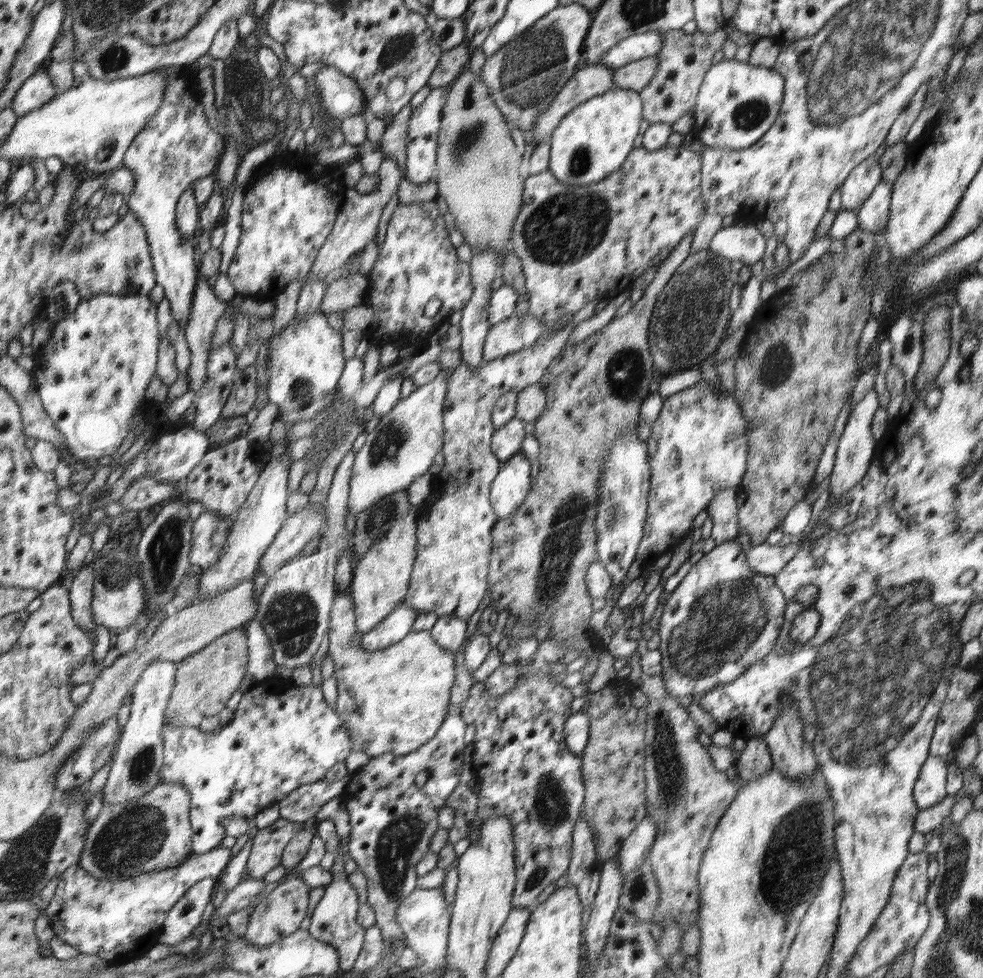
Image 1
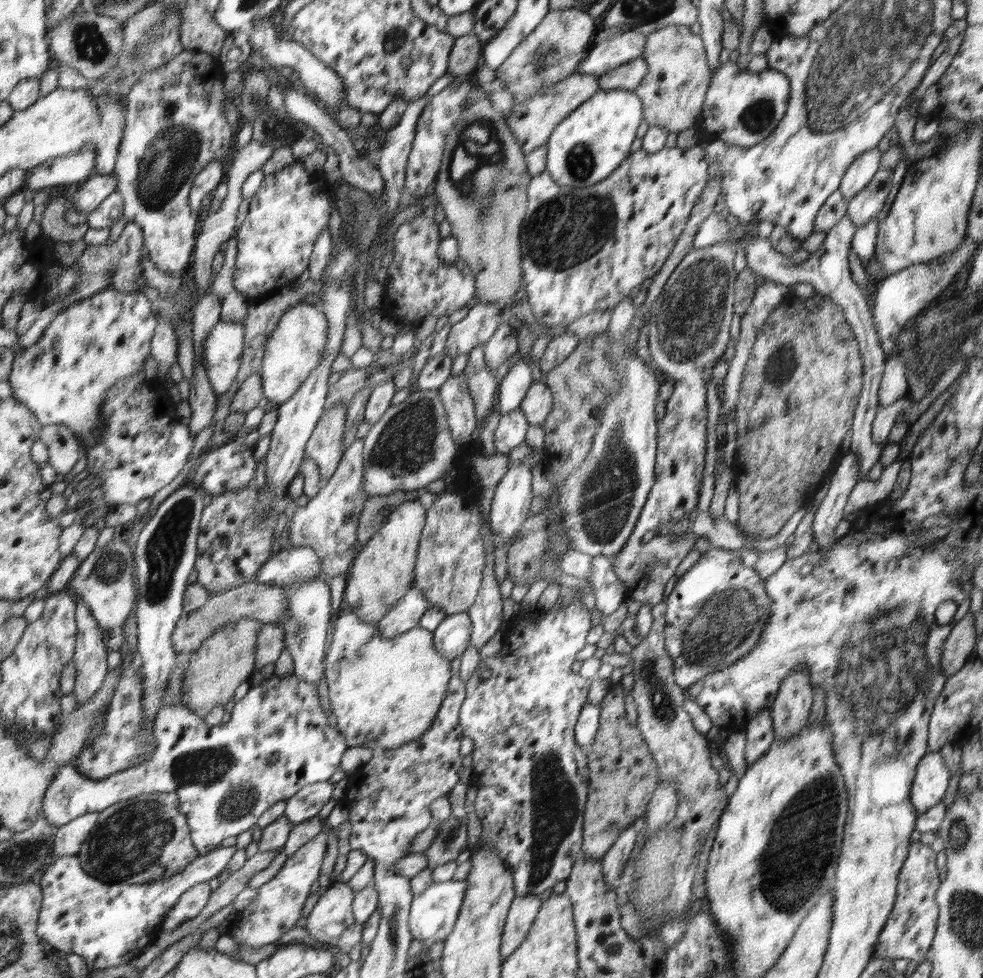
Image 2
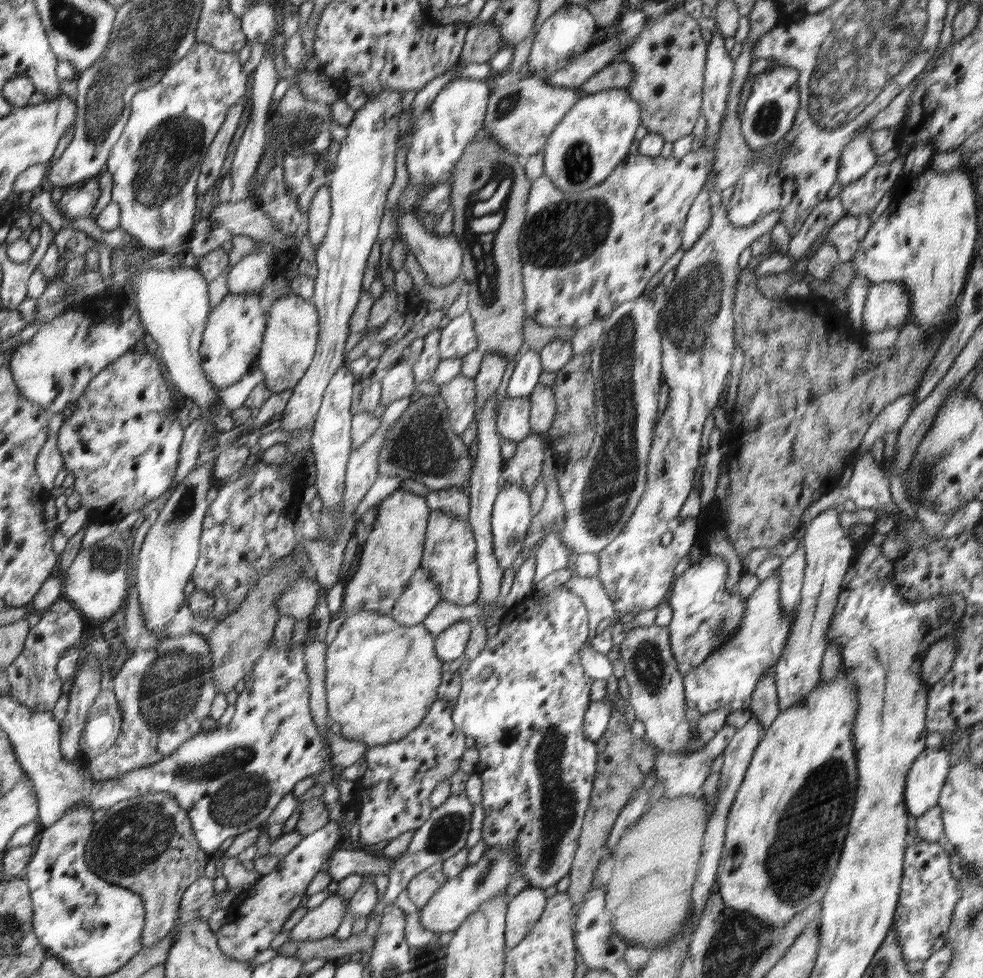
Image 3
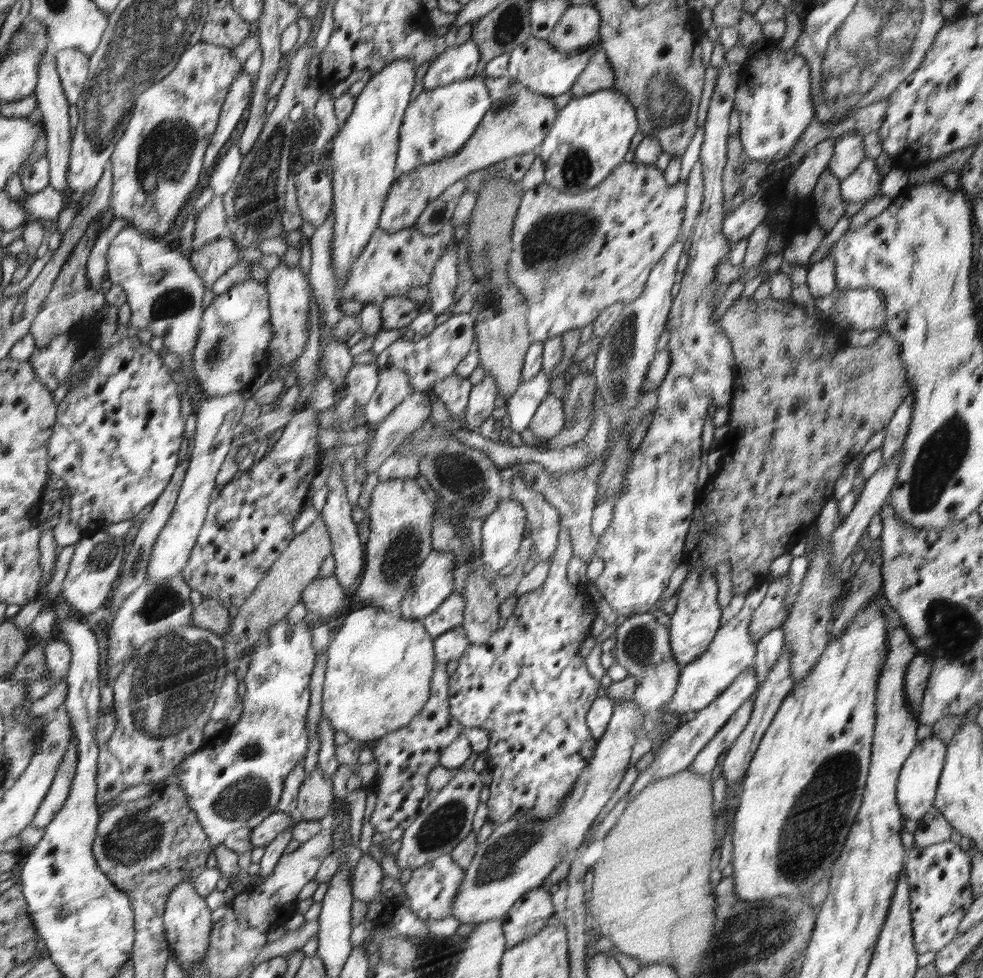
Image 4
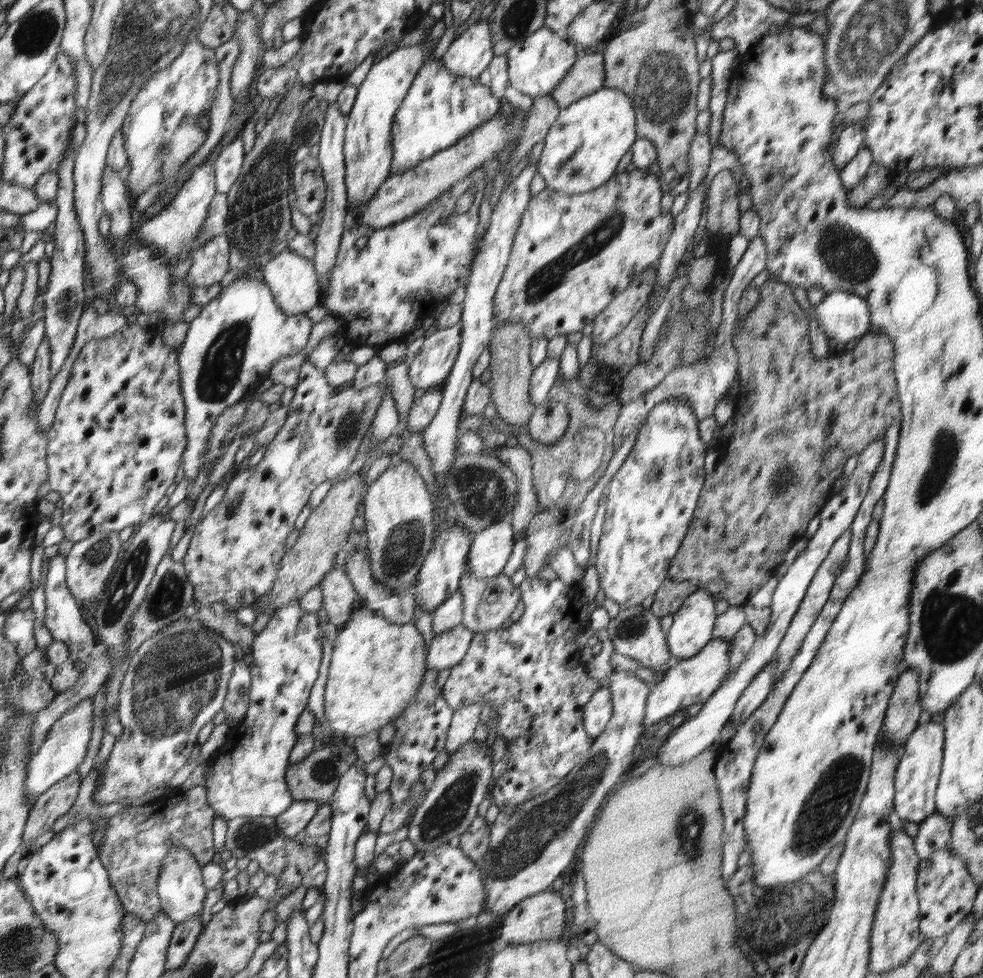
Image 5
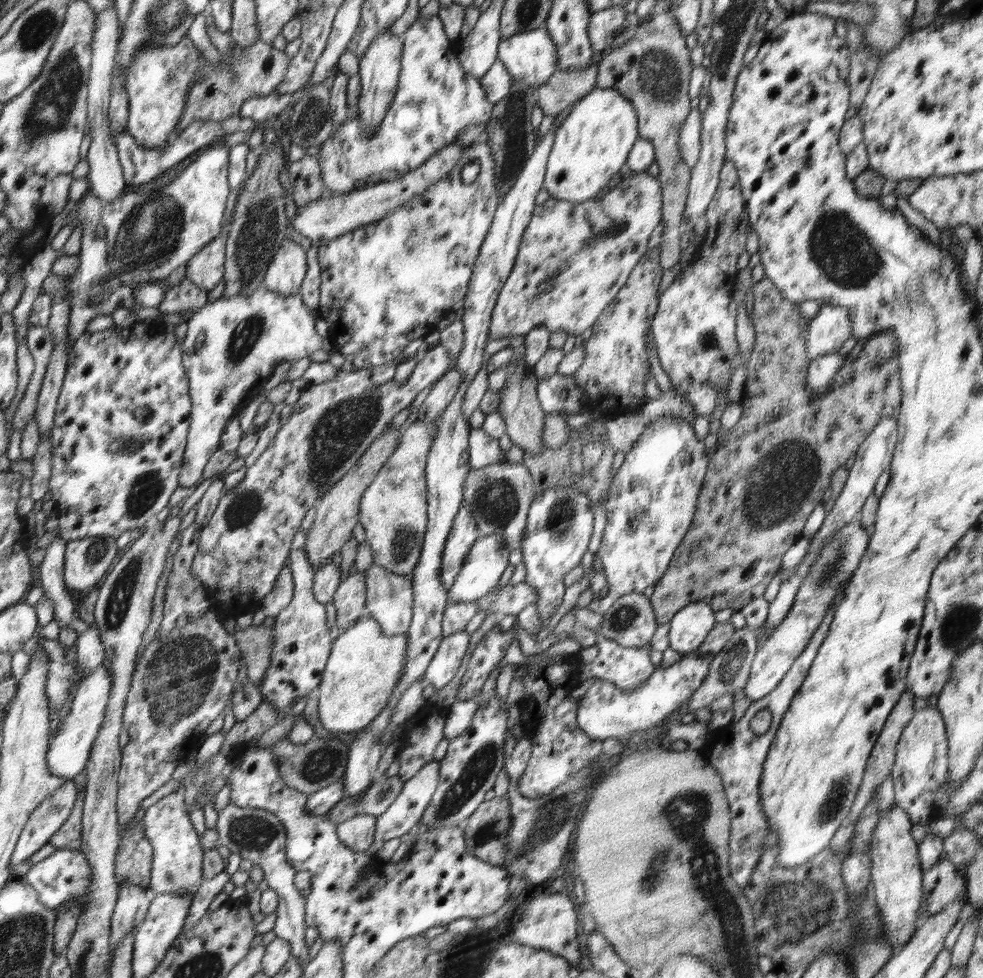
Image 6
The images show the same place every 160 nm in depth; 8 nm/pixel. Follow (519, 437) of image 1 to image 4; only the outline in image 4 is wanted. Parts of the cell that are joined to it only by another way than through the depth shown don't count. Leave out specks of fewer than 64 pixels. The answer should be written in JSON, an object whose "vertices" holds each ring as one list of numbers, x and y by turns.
{"vertices":[[542,371,532,380,520,384,515,394,505,402,507,415,503,427,519,433,528,429,538,405,549,394,549,386,550,379]]}

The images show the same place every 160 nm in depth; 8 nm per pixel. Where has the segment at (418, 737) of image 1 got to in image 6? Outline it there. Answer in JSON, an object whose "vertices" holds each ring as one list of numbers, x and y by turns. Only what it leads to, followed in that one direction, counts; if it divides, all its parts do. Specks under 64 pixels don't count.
{"vertices":[[367,615,340,633,332,642,318,686,318,714,324,728,335,733,351,733,368,727,392,699,407,659,407,634,385,634,378,622]]}

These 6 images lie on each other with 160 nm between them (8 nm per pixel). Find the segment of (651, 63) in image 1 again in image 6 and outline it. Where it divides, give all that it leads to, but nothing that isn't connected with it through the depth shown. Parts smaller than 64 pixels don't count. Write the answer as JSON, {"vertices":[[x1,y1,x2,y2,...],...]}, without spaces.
{"vertices":[[593,61,588,68,578,72,555,71,548,83,537,90,539,92,538,107,546,116,556,116,572,108,584,96,595,90,597,75,597,61]]}

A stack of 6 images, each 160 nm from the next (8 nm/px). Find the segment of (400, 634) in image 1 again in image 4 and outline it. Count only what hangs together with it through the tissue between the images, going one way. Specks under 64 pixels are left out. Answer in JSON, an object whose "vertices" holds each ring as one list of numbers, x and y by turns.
{"vertices":[[442,551,432,552,431,556,424,560,424,565,419,568,414,583,407,590,403,604,397,613,404,619,422,621,426,616,432,614,455,591,455,574,456,560,450,553]]}

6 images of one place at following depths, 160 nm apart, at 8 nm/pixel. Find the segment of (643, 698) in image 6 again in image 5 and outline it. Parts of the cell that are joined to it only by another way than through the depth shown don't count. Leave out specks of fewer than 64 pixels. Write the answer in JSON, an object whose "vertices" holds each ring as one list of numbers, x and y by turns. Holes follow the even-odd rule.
{"vertices":[[714,639,694,656,674,661,665,677,650,686,643,725,650,726,662,718,674,715,675,712,679,713,682,708,687,709,694,703,706,702,723,684,726,670,729,670,729,654,731,641],[602,687,596,690,583,710,584,730,591,737,597,737,609,723,612,713,609,688]]}

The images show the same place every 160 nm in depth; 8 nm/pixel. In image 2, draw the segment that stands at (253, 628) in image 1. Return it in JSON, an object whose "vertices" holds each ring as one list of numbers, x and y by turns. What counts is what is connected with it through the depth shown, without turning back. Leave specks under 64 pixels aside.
{"vertices":[[274,623,262,625,256,639,254,668,259,671,266,664,274,663,283,648,283,628]]}

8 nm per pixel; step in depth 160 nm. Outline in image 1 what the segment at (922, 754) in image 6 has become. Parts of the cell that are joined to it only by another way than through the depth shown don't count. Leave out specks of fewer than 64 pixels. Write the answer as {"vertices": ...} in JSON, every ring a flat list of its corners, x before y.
{"vertices":[[929,755,922,765,913,788,914,802,920,810,930,808,947,797,945,786,948,763,949,760,940,756]]}

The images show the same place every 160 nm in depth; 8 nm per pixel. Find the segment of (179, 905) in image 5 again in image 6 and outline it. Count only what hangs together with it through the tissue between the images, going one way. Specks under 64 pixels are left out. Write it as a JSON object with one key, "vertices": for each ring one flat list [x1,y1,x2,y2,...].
{"vertices":[[181,785,178,791,161,798,155,804,144,810,145,835,154,848,154,866,151,868,150,893,152,895,177,892,177,894,195,894,202,884,202,850,200,836,190,824,190,818,184,810,184,789]]}

